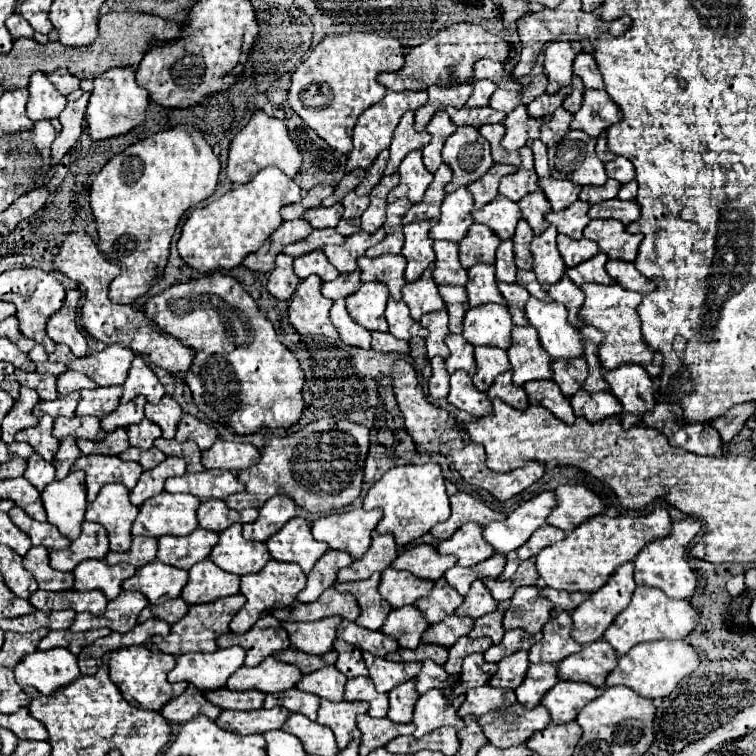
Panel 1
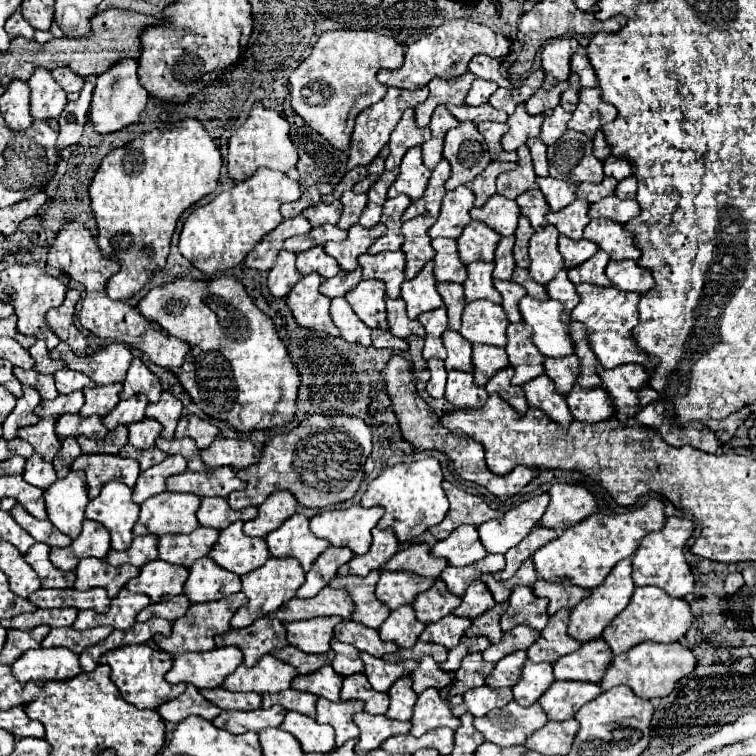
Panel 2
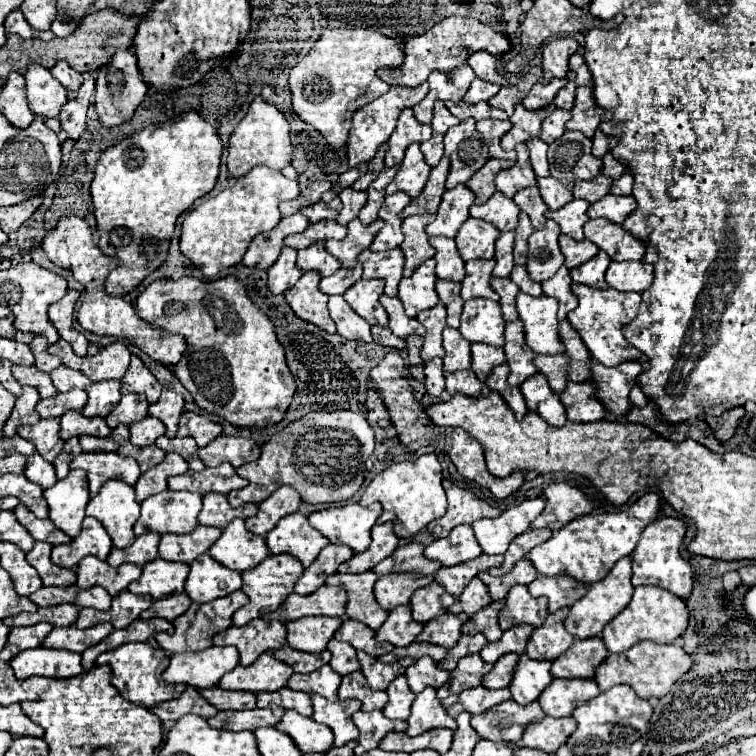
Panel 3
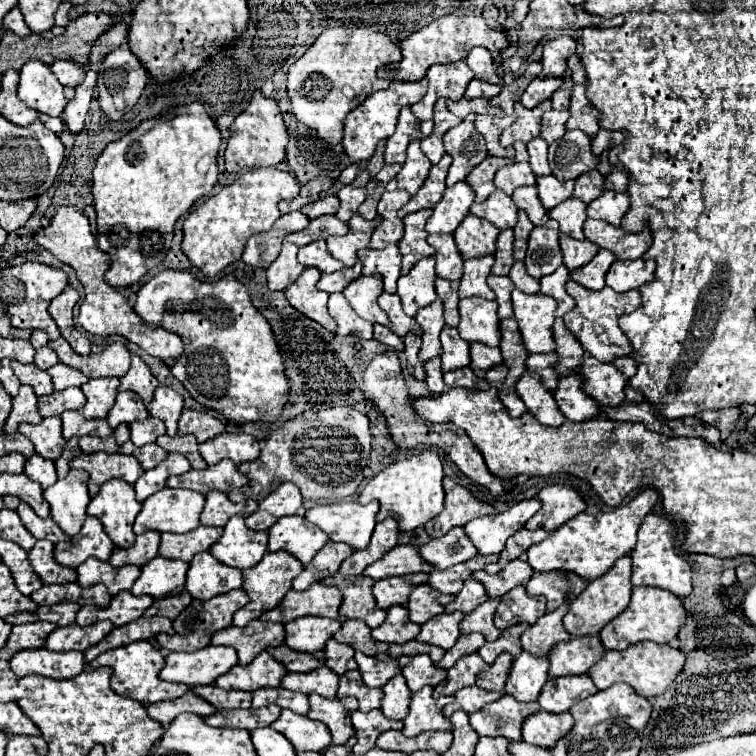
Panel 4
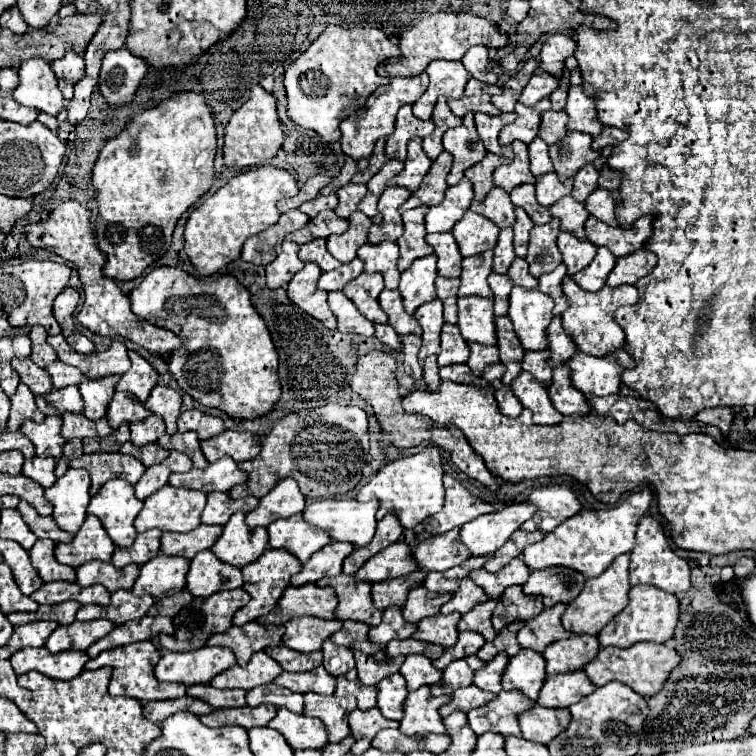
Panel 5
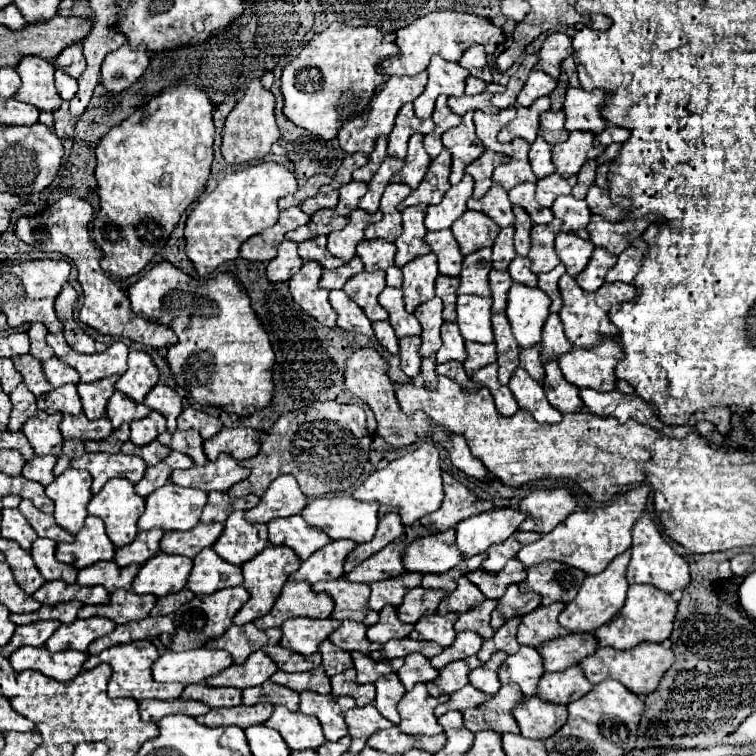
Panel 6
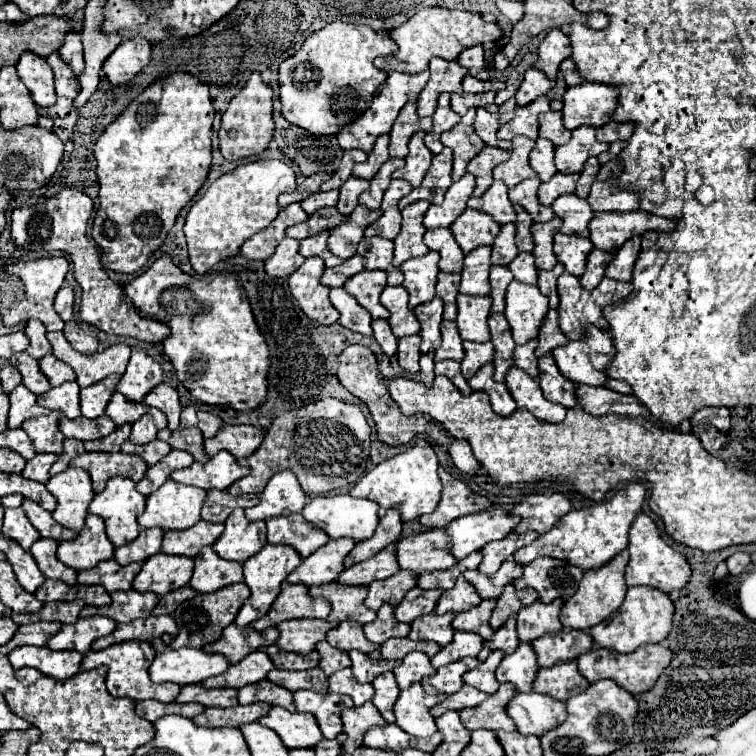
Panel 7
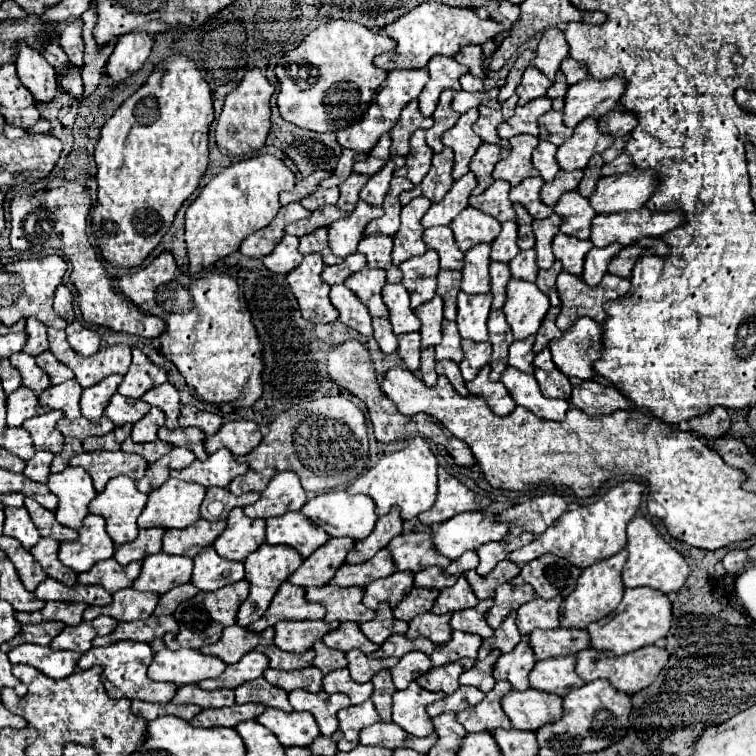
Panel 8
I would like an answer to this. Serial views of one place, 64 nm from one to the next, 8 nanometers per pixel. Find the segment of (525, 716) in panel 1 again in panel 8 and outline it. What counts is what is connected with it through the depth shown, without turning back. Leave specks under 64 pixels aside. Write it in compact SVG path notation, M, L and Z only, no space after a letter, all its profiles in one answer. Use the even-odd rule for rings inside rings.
M496 682L494 690L490 690L486 694L486 698L472 706L472 708L466 708L458 714L458 722L466 728L466 732L492 732L496 728L512 728L508 716L504 714L502 706L500 706L500 700L512 690L512 686L508 682Z

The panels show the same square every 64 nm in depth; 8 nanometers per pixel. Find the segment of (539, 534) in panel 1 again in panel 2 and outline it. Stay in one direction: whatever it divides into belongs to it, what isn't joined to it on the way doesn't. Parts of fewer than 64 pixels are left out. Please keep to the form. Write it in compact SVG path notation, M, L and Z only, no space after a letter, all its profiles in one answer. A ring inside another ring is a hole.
M536 526L522 542L520 542L520 550L528 550L530 554L534 554L538 548L542 548L544 544L548 544L550 540L556 538L556 530L544 528L544 526Z

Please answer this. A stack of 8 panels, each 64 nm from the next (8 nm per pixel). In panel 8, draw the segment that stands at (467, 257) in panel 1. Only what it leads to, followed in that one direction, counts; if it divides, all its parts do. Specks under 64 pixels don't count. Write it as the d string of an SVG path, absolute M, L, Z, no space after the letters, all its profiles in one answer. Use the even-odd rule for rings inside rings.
M472 206L464 208L450 224L450 228L462 252L468 252L472 246L482 242L490 244L500 234L500 222Z

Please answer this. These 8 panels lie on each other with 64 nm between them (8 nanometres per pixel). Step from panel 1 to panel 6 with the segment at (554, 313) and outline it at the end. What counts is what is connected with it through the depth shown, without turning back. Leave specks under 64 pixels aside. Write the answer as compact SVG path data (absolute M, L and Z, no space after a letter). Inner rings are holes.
M512 284L506 316L512 324L514 338L522 348L532 348L540 344L540 332L544 320L550 314L550 304L552 300L548 300L548 296L538 288Z

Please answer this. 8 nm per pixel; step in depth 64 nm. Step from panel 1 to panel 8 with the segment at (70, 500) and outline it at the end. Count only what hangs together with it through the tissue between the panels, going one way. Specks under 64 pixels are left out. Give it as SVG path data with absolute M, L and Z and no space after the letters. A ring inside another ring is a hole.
M68 466L58 474L50 474L48 488L60 500L54 512L56 520L62 526L78 530L88 516L88 504L96 498L96 490L88 472L84 472L84 468Z

